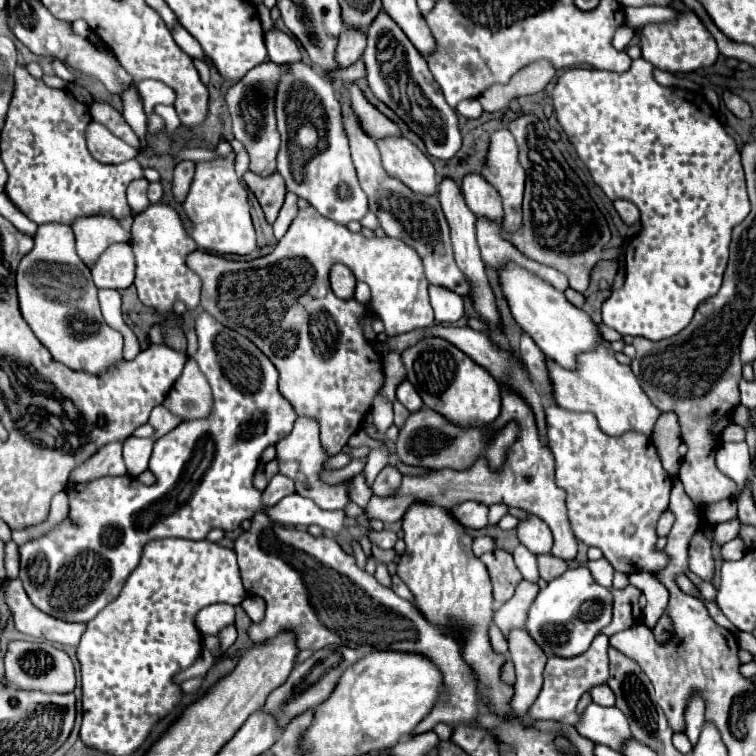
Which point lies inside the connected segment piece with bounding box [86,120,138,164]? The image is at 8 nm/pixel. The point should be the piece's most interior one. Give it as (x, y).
(103, 145)

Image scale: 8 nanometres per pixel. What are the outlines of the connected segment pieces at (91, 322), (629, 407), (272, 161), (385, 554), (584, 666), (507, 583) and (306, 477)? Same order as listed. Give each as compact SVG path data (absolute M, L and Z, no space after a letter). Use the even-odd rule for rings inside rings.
M42 224L34 235L34 248L20 260L16 270L16 290L20 314L34 330L34 336L50 350L50 354L70 366L92 374L104 372L114 362L122 360L122 334L110 328L100 312L90 268L74 250L74 232L64 224ZM60 296L76 296L60 298Z
M598 344L598 348L592 348L590 352L580 352L578 366L572 370L560 368L560 364L550 358L546 358L546 368L550 368L550 382L554 384L554 402L560 408L574 412L594 412L600 430L608 436L622 436L630 430L652 436L654 424L660 416L658 408L642 392L632 370L620 364L606 346Z
M262 62L256 68L252 68L242 80L238 80L234 86L226 92L226 104L232 116L232 130L234 138L244 144L250 164L248 170L258 176L270 176L276 172L276 156L280 148L280 136L276 130L276 116L274 116L274 90L280 76L286 72L284 64L274 62Z
M371 542L371 545L372 545L373 556L377 561L380 561L384 564L389 564L390 562L397 559L397 555L394 549L385 551L378 548L373 542Z
M598 634L592 646L576 658L558 658L550 656L544 668L544 688L532 708L528 710L530 718L548 718L548 720L564 720L576 710L576 702L584 692L592 686L604 684L609 678L608 636Z
M494 548L494 550L486 552L486 554L482 554L480 560L482 560L482 564L486 566L486 570L490 574L494 602L496 604L508 602L512 598L512 594L514 594L514 588L522 580L522 574L514 564L512 554L506 552L506 550Z
M298 418L294 422L292 432L276 444L276 452L278 452L276 460L278 460L278 466L280 466L280 474L292 478L296 482L296 494L300 494L304 498L310 498L318 508L322 508L322 510L344 510L344 506L350 502L348 482L338 484L338 486L328 486L320 480L320 470L324 470L322 464L328 456L326 456L326 452L322 452L318 434L320 432L318 432L316 420Z

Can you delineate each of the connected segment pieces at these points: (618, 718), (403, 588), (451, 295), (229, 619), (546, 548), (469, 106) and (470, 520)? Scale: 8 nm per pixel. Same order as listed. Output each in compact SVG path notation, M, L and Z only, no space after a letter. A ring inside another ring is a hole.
M588 704L586 710L578 716L574 728L582 738L588 738L596 744L606 744L618 752L624 740L632 736L626 716L622 716L616 706L602 708L598 704Z
M397 575L392 576L391 588L401 598L406 599L410 602L414 601L413 594L410 592L410 590L408 590L408 587L404 584L404 582L402 582L402 580Z
M430 286L430 304L436 322L456 322L464 316L464 300L456 292L440 286Z
M214 604L208 610L198 612L196 624L202 634L218 634L224 626L234 622L234 606L230 604Z
M528 516L518 522L516 526L518 540L532 552L532 554L548 554L552 548L552 532L550 528L538 518L538 516Z
M464 100L456 108L464 118L480 118L482 116L482 106L478 100Z
M462 502L454 508L448 508L448 512L458 520L458 524L464 524L464 528L480 530L486 526L486 516L488 516L488 506L480 502Z

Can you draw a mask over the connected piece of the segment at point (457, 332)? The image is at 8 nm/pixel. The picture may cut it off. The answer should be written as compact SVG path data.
M432 326L426 336L438 336L438 338L442 338L442 340L454 344L458 350L462 350L466 356L470 356L476 364L480 364L484 370L488 370L496 380L506 382L508 386L512 386L512 388L516 388L518 392L522 392L522 396L526 398L526 402L530 404L530 408L532 408L534 414L536 414L536 424L538 424L542 442L546 442L546 422L544 422L544 408L542 408L542 404L540 404L540 396L536 394L534 386L530 384L528 372L526 372L514 358L510 360L510 354L502 352L500 348L496 348L484 332L476 332L476 330L468 328L468 326L464 326L464 328L458 328L458 326Z

